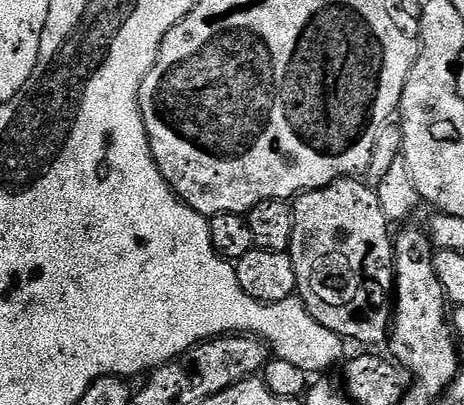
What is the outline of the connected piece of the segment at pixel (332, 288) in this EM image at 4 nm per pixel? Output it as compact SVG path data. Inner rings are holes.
M359 177L337 178L329 186L305 190L292 202L294 236L287 253L292 257L298 297L304 307L330 332L352 342L365 342L365 347L376 348L379 342L387 343L394 321L394 306L390 299L396 285L396 248L390 223L382 212L376 190L360 182Z

